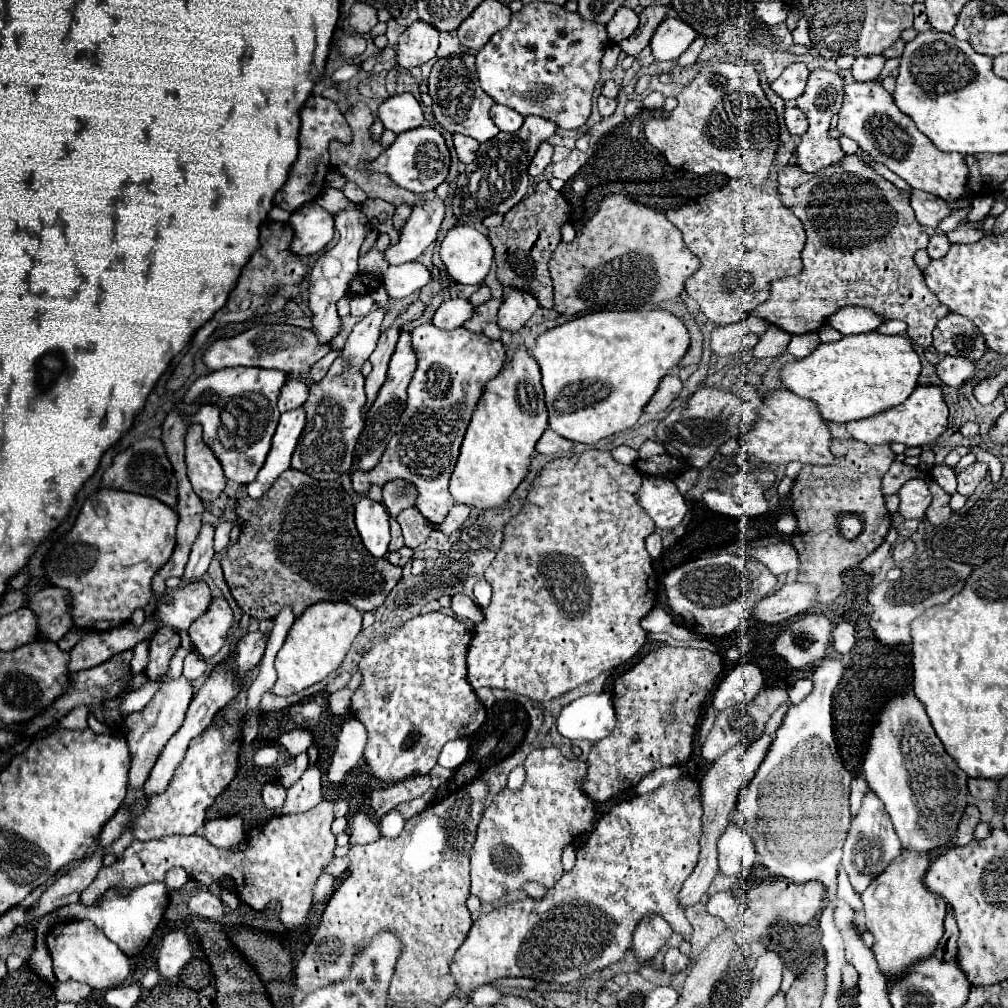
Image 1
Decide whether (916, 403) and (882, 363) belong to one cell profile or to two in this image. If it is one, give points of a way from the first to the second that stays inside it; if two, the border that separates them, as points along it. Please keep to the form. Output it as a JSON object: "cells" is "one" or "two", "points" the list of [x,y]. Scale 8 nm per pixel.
{"cells":"two","points":[[846,424],[855,420],[870,418],[875,416],[875,414],[886,412],[889,408],[899,407],[899,404],[903,404],[918,385]]}

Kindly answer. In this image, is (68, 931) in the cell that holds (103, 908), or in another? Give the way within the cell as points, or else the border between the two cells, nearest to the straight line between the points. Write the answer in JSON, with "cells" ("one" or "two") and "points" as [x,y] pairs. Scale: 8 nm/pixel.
{"cells":"two","points":[[53,968],[53,959],[47,948],[46,937],[56,925],[63,922],[90,920],[99,930],[105,933],[109,940],[112,940],[119,946]]}

